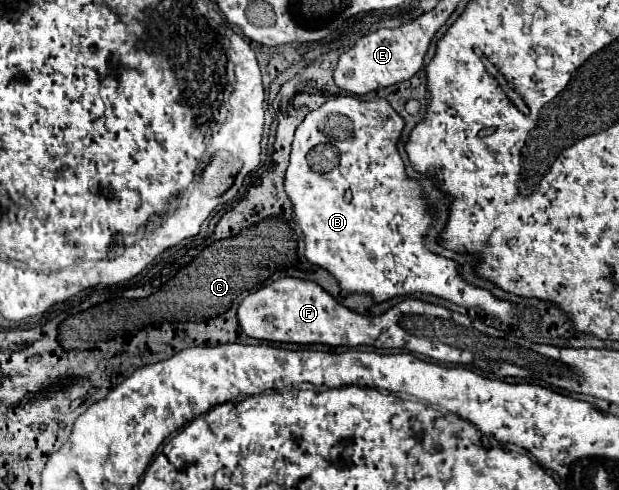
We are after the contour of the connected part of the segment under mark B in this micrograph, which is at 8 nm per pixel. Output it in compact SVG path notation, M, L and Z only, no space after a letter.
M333 97L329 99L327 103L323 103L319 109L315 111L309 111L307 117L303 119L303 123L297 127L295 131L295 139L293 139L293 147L291 147L291 165L287 167L287 175L285 175L285 191L293 203L293 211L295 211L295 221L299 223L299 227L303 229L305 233L305 257L327 269L331 275L337 277L339 285L347 291L355 291L355 293L369 293L373 295L373 299L377 303L381 301L387 301L391 297L401 297L401 295L409 295L409 293L431 293L435 297L443 297L455 305L461 305L461 307L481 307L489 313L493 313L495 317L501 317L505 323L515 323L517 319L517 309L513 303L509 301L499 301L495 299L489 291L485 289L479 289L479 287L473 287L473 285L467 285L459 273L457 273L457 263L453 263L451 259L445 259L445 257L439 257L439 255L433 255L431 251L425 249L423 245L423 235L425 231L431 227L431 221L433 221L433 215L427 213L427 207L425 207L425 201L421 199L421 187L419 183L415 181L409 181L405 177L405 165L401 161L401 155L397 151L397 143L399 137L401 137L401 129L403 129L403 119L395 113L395 109L385 101L385 99L371 99L371 101L359 101L357 97Z

